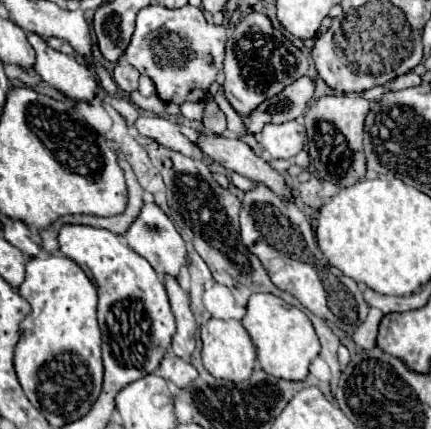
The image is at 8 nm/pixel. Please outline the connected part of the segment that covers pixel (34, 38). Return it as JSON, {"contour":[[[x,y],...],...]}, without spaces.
{"contour":[[[30,34],[28,40],[36,50],[34,70],[44,78],[46,84],[62,92],[74,104],[92,102],[96,98],[98,80],[86,64],[78,64],[72,56],[52,50],[38,34]]]}

